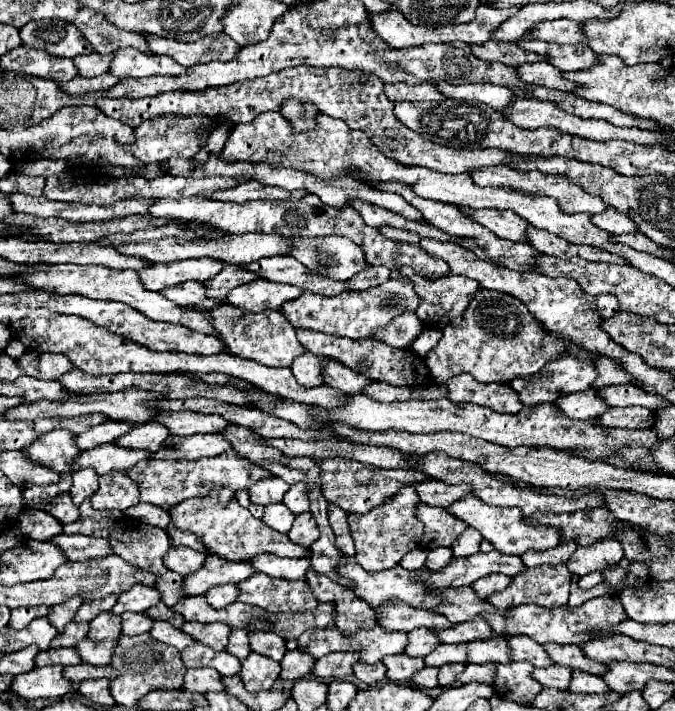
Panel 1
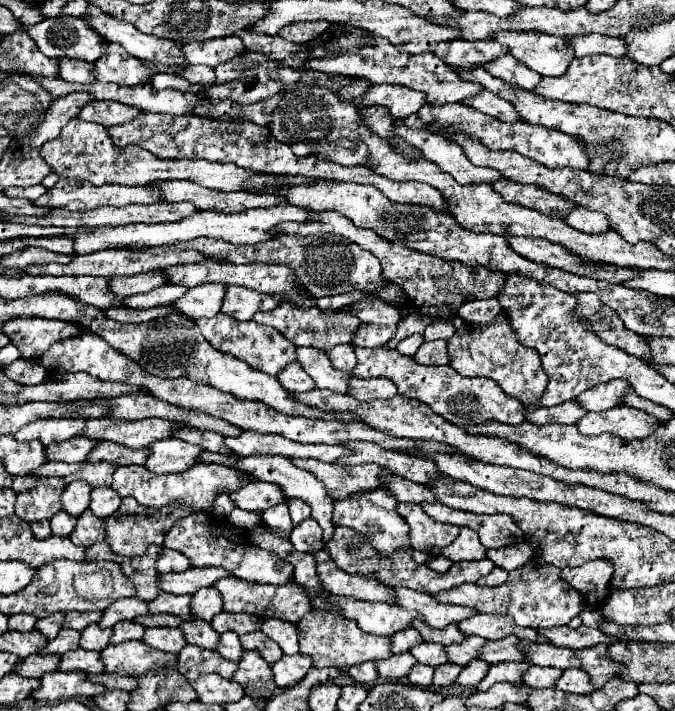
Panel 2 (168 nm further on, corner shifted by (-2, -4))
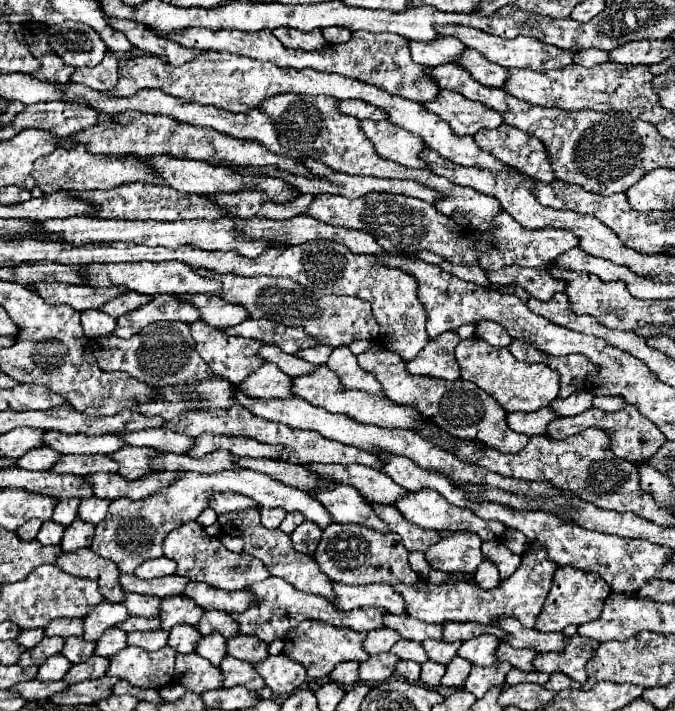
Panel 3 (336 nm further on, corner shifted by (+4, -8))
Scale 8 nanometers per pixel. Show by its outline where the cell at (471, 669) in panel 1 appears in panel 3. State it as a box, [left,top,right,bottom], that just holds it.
[442,657,472,687]

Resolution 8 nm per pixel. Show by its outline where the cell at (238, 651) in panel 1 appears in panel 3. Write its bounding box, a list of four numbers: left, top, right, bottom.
[196,633,226,667]

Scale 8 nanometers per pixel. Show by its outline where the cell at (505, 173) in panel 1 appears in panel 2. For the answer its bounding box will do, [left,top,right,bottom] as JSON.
[392,121,500,185]

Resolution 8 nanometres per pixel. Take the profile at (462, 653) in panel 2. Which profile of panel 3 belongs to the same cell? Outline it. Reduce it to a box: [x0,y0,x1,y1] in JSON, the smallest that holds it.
[422,641,462,665]

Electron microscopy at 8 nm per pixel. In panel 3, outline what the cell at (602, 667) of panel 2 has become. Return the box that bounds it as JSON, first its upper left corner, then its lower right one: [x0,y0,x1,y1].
[534,635,594,685]

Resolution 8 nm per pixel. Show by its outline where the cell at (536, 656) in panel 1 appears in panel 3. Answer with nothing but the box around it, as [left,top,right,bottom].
[460,635,500,667]

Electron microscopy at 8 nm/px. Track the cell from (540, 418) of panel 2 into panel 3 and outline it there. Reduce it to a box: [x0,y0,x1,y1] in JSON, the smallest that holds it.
[506,407,558,437]

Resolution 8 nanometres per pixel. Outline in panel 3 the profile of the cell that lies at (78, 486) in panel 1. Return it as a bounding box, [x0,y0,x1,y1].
[52,497,80,527]

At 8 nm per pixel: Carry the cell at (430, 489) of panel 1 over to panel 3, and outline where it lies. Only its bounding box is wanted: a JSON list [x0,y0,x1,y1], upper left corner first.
[310,465,406,505]

